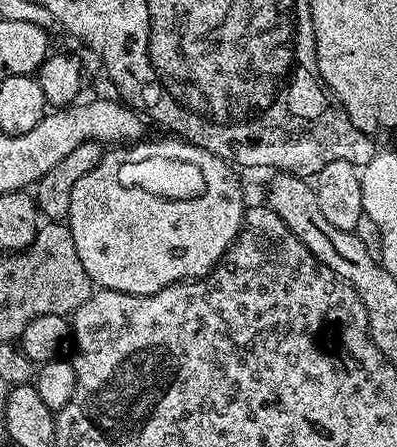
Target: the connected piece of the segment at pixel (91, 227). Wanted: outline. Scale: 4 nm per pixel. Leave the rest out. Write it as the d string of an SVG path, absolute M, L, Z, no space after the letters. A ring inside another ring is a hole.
M164 136L158 142L142 141L140 144L121 144L116 148L109 148L102 153L99 164L83 176L71 188L71 208L67 225L71 236L75 240L75 252L79 252L79 260L83 260L83 268L87 268L87 276L100 289L114 290L115 292L127 292L128 294L154 294L163 288L167 288L176 282L187 282L191 278L204 278L216 268L218 262L227 251L229 246L237 238L241 231L241 224L245 220L247 201L241 195L237 182L233 179L230 163L224 162L219 156L207 152L198 146L183 144L182 139L176 136Z

